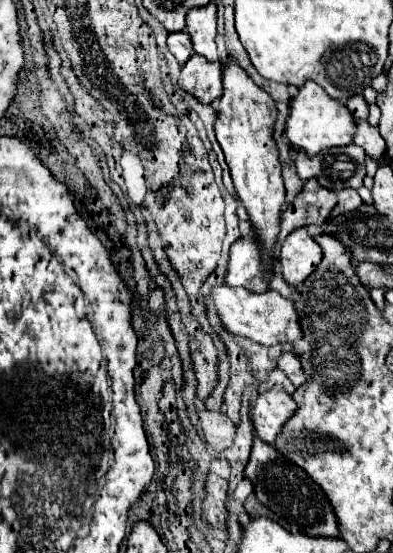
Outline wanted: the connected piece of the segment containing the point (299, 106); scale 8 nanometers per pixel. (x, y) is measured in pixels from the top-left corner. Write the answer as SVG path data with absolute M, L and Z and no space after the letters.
M307 81L289 105L289 117L285 123L285 135L293 147L299 147L307 155L317 155L323 149L349 145L355 135L355 121L347 107L331 99L315 81Z

